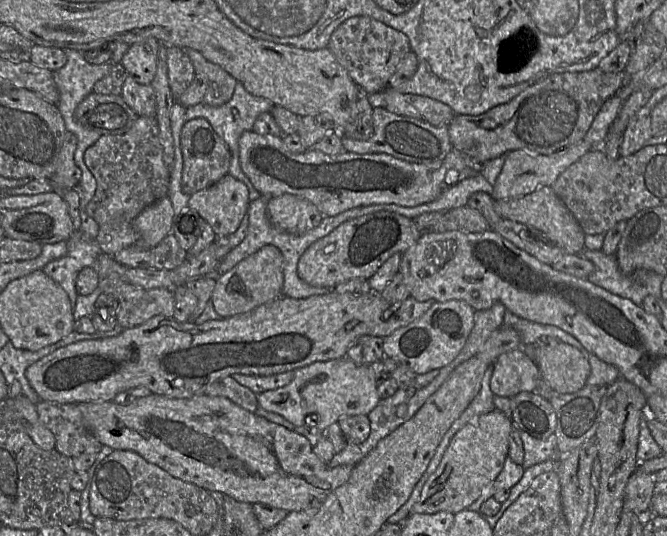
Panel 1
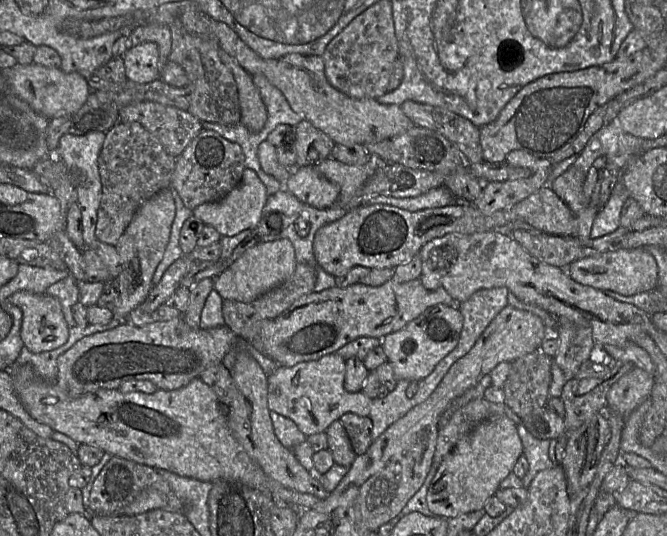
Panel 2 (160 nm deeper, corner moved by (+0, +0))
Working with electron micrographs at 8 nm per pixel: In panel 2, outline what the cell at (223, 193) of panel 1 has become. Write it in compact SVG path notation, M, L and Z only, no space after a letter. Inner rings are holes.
M246 168L240 183L224 198L216 202L200 204L192 212L205 225L214 227L221 236L235 236L244 230L252 230L258 225L268 196L268 189L257 174Z

